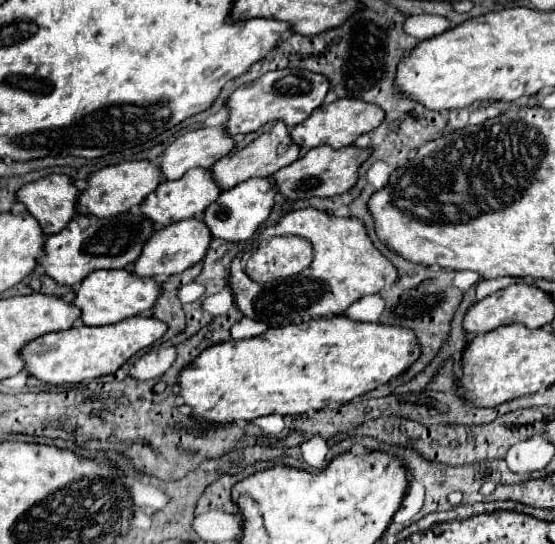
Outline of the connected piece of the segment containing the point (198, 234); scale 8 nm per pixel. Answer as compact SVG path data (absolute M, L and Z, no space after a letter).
M193 217L193 219L183 219L183 221L177 221L177 223L171 223L165 229L157 231L147 241L147 245L143 247L141 257L133 265L133 271L141 277L183 273L185 269L193 267L195 263L199 263L205 257L211 241L213 241L213 237L211 237L211 233L207 233L207 225L203 225L201 219Z

